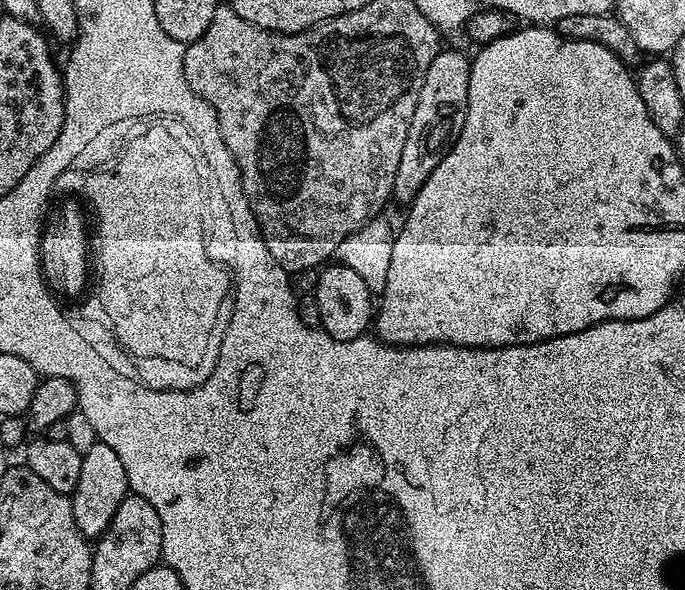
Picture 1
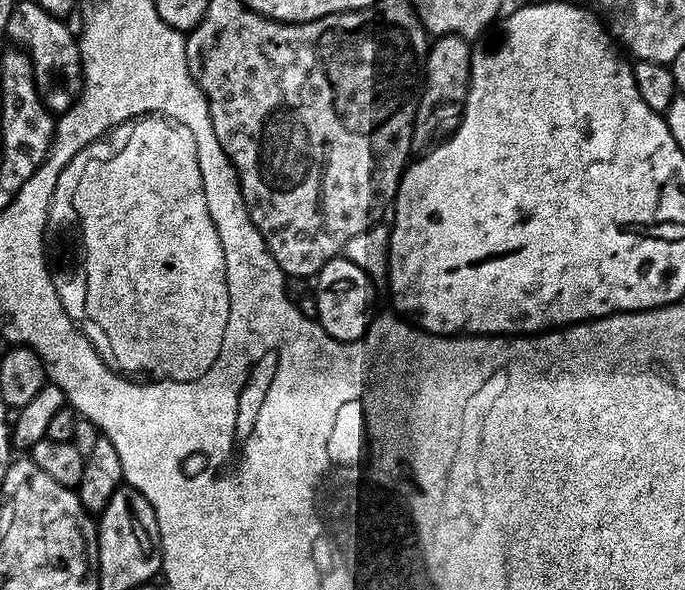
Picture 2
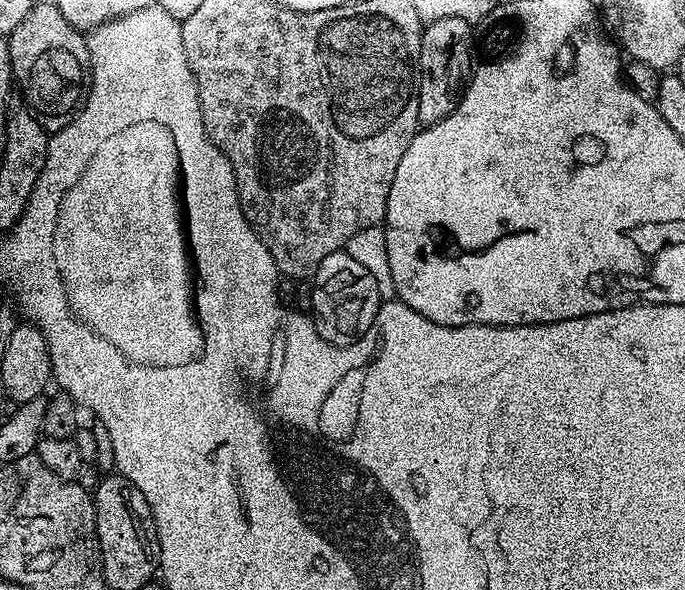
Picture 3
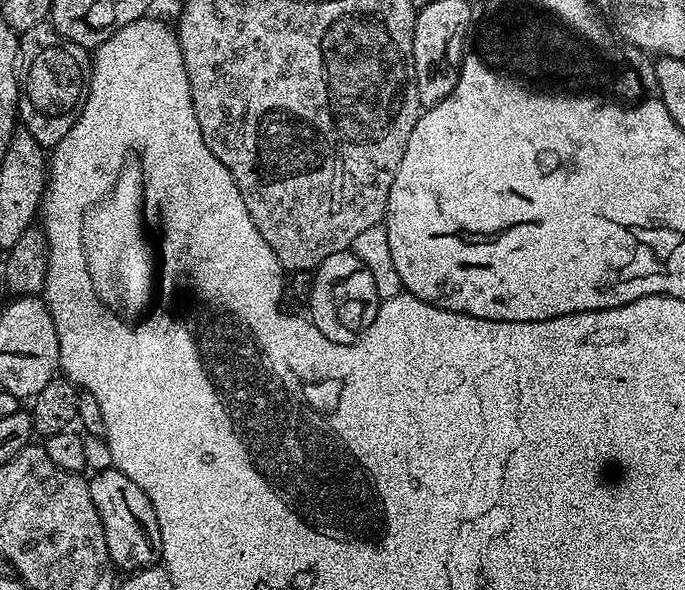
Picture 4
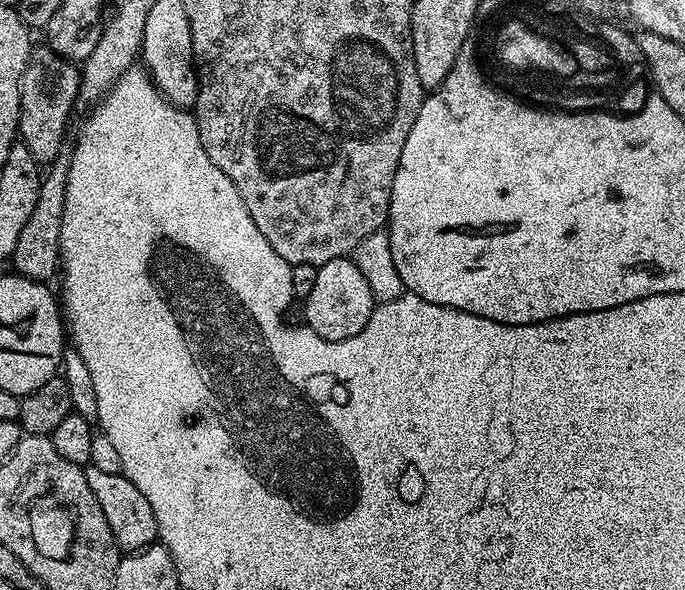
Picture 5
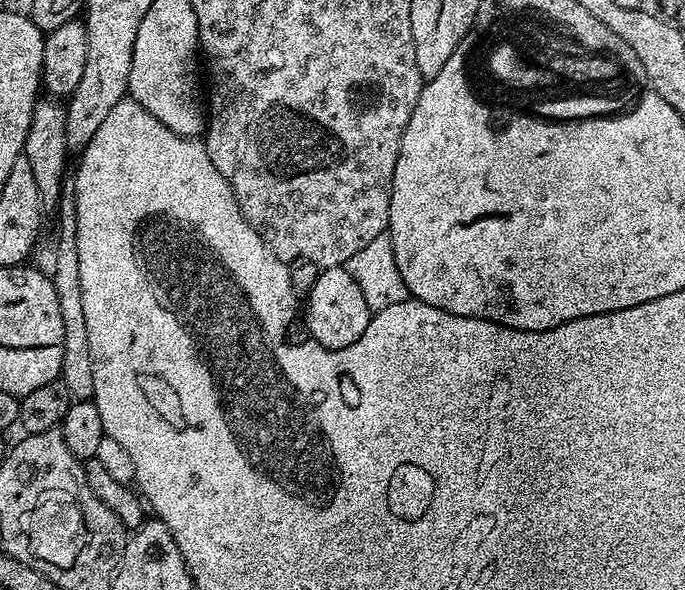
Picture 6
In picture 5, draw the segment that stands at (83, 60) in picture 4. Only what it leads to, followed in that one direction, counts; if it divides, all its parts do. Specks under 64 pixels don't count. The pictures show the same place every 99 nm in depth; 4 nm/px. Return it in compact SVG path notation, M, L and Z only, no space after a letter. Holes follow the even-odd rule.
M33 47L28 64L20 79L20 131L19 139L34 154L41 166L51 164L52 159L66 147L64 131L68 128L68 115L76 108L80 89L80 68L73 61L65 60L52 48Z

